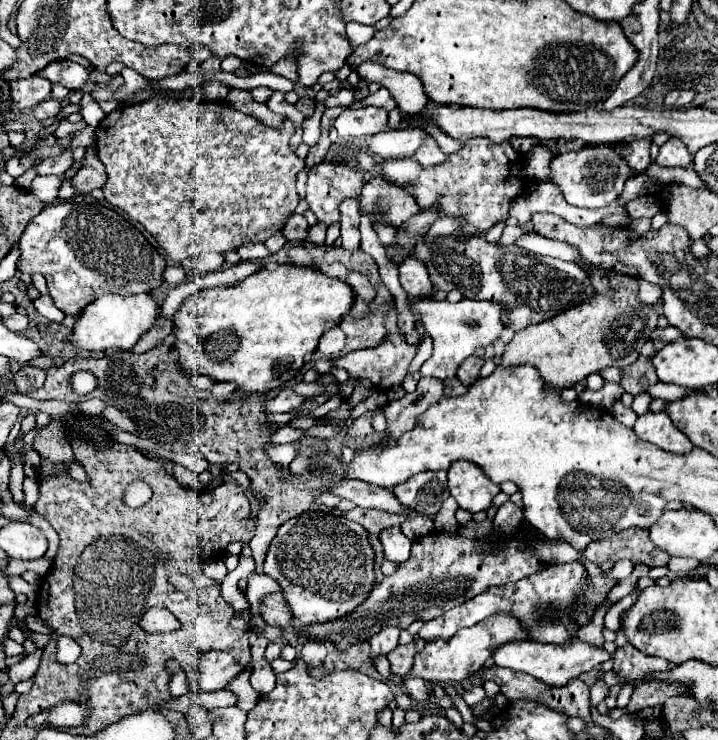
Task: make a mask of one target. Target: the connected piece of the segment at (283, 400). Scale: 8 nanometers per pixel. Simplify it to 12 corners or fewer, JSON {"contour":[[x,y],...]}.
{"contour":[[291,388],[279,392],[265,404],[267,412],[291,412],[307,402]]}

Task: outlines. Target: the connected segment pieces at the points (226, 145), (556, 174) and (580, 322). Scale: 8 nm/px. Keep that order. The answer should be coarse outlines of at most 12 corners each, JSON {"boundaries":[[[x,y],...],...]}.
{"boundaries":[[[145,100],[95,134],[105,200],[173,262],[265,242],[293,134]],[[613,146],[555,154],[547,180],[581,208],[609,206],[633,176]],[[637,278],[517,332],[501,364],[547,386],[631,366],[659,314]]]}

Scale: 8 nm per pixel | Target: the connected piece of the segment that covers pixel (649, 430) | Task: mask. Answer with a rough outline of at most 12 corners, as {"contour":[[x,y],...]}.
{"contour":[[665,412],[639,416],[641,440],[675,454],[691,452],[691,440]]}

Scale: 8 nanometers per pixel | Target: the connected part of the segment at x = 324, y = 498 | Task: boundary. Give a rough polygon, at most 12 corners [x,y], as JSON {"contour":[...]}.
{"contour":[[327,491],[321,492],[314,503],[328,508],[335,507],[339,496]]}

